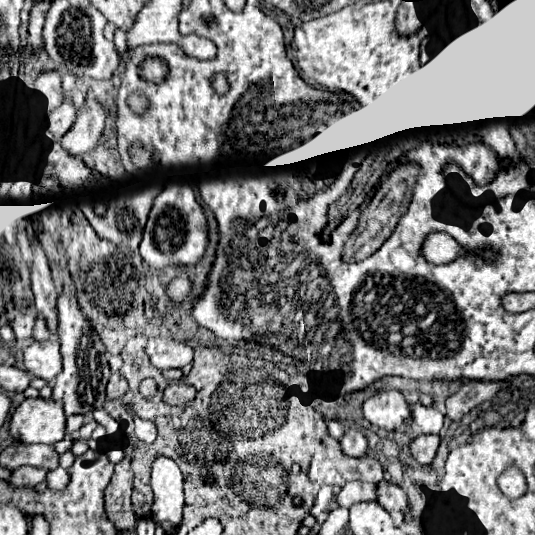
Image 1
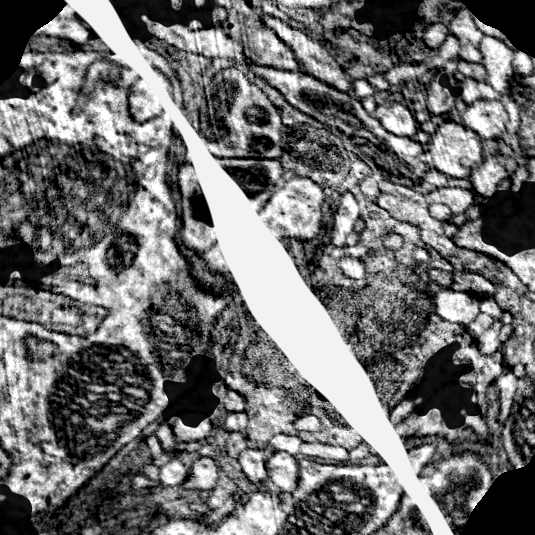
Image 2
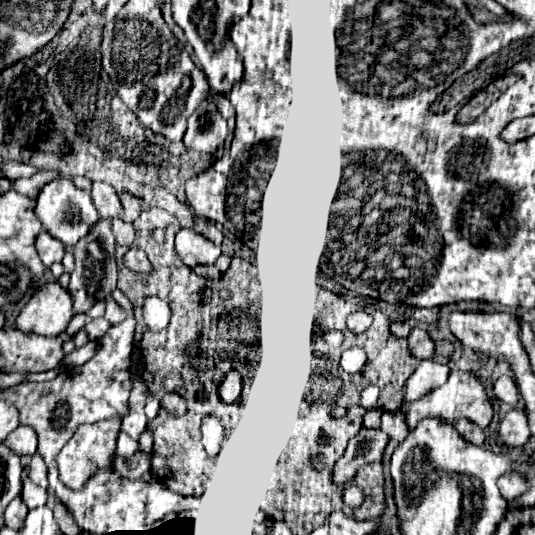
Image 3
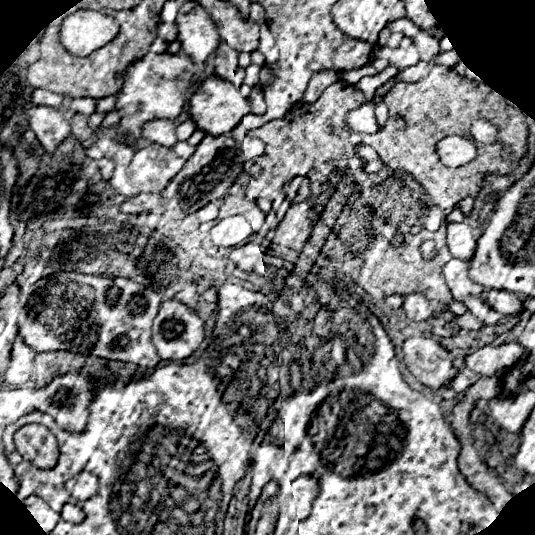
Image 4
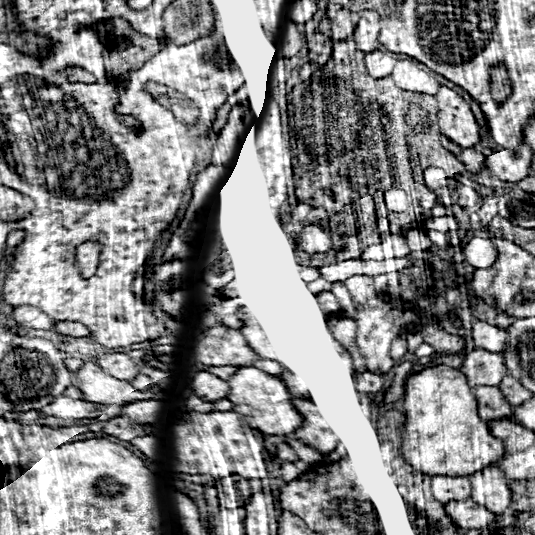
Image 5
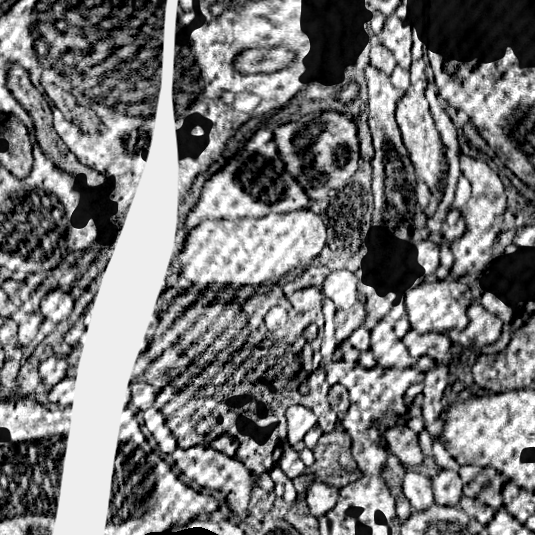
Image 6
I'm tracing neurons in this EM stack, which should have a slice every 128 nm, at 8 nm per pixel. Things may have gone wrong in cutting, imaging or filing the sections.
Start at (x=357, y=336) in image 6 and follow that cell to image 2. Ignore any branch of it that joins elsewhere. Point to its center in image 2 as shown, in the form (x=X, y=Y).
(x=439, y=212)

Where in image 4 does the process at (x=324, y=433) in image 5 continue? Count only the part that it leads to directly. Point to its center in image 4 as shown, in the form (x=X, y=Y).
(x=152, y=86)

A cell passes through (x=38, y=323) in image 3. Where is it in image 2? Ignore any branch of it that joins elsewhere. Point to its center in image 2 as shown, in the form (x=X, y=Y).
(x=457, y=148)

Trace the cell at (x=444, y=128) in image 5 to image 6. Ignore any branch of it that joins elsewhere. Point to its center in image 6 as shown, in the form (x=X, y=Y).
(x=213, y=470)

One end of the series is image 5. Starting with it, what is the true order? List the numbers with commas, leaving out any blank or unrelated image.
5, 6, 2, 1, 4, 3

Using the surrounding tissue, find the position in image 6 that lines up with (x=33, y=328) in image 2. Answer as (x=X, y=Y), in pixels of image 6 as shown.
(x=20, y=130)

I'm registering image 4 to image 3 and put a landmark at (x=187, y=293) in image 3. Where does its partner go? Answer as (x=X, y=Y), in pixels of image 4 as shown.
(x=281, y=178)

